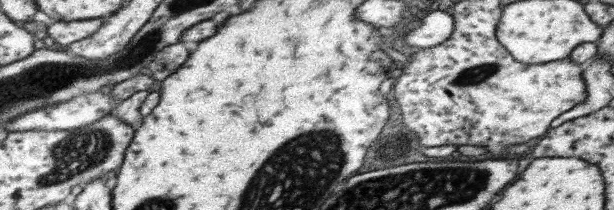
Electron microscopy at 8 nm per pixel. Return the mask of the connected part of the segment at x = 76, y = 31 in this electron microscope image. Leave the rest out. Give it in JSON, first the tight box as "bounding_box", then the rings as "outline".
{"bounding_box":[47,18,105,46],"outline":[[[95,18],[95,20],[83,20],[83,22],[53,22],[47,28],[49,38],[57,46],[71,46],[75,42],[81,42],[89,36],[93,36],[97,30],[101,30],[101,24],[105,24],[105,18]]]}

